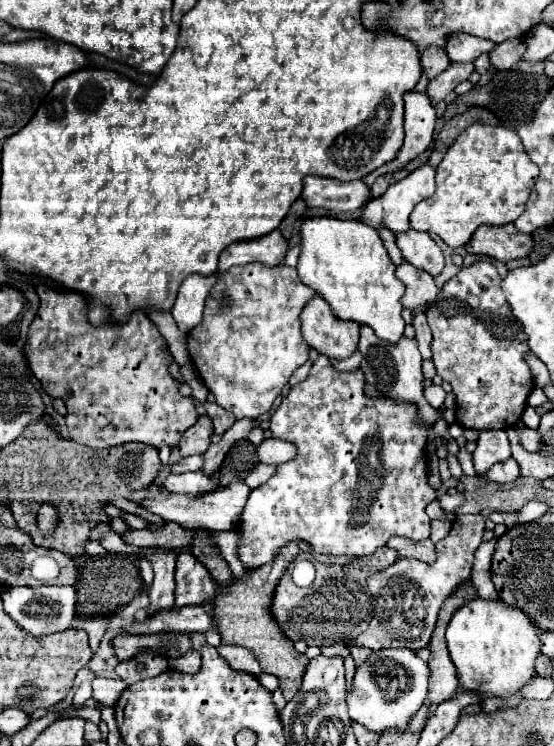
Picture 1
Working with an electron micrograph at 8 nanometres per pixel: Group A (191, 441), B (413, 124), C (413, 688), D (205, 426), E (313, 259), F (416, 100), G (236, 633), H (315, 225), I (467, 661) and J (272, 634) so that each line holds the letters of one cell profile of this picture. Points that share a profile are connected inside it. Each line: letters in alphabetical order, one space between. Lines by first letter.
A D
B F
C
E H
G J
I

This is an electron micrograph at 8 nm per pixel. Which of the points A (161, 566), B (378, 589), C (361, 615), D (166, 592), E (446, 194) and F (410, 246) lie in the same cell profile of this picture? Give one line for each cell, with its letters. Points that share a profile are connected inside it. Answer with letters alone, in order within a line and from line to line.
A D
B
C
E
F

